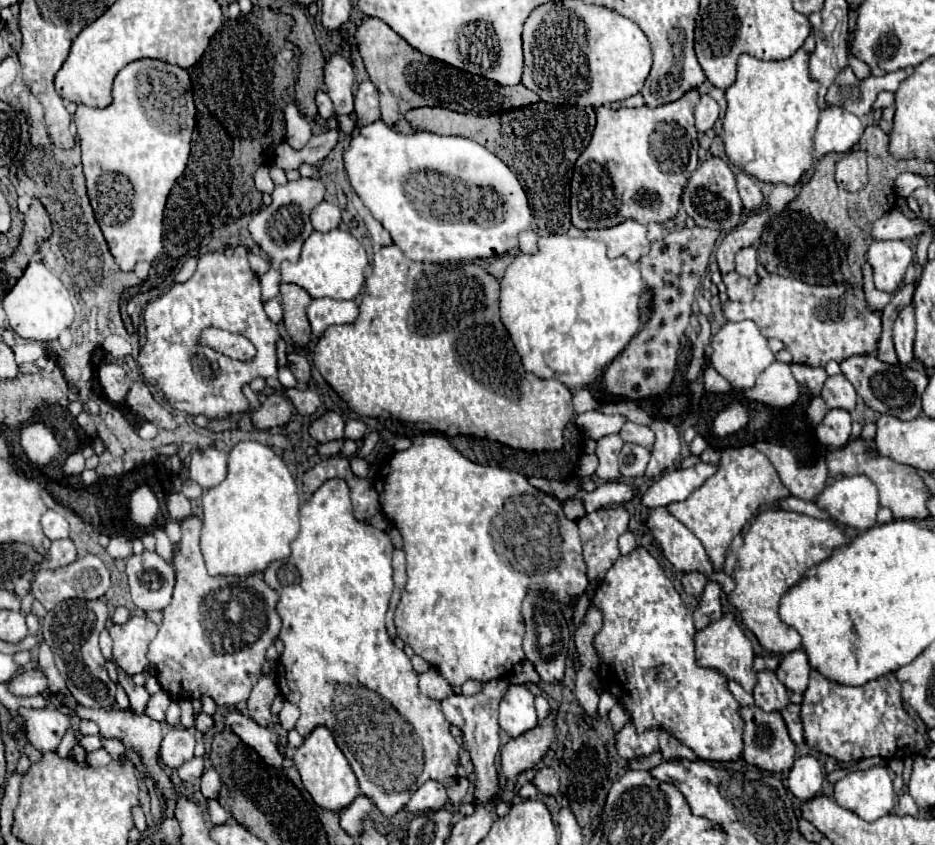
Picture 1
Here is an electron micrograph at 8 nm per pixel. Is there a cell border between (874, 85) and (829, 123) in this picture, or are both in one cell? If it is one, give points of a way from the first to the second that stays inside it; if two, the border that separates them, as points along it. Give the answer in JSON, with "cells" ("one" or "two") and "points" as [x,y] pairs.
{"cells":"two","points":[[823,102],[826,104],[830,104],[830,106],[843,107],[843,109],[846,109],[847,111],[853,113]]}

